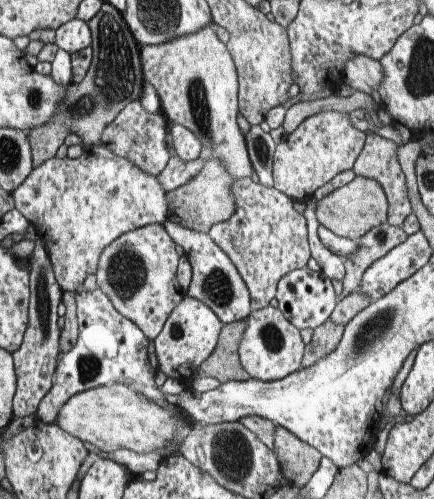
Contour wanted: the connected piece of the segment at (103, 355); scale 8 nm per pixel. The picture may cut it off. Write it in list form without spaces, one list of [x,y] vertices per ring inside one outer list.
[[[79,287],[74,294],[77,302],[79,338],[75,346],[69,352],[63,353],[59,359],[54,384],[38,407],[39,419],[45,424],[53,424],[67,400],[71,400],[80,392],[113,383],[130,385],[163,408],[175,409],[175,406],[163,400],[162,389],[157,388],[155,384],[158,357],[155,356],[154,340],[151,340],[134,321],[123,316],[101,289],[83,292]]]

